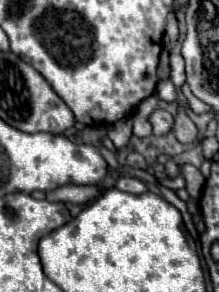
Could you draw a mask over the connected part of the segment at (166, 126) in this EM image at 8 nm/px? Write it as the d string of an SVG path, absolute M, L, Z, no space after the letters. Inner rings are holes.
M163 108L153 110L149 114L149 122L153 126L153 134L155 136L163 136L163 134L167 134L173 128L173 116L167 110L163 110Z

